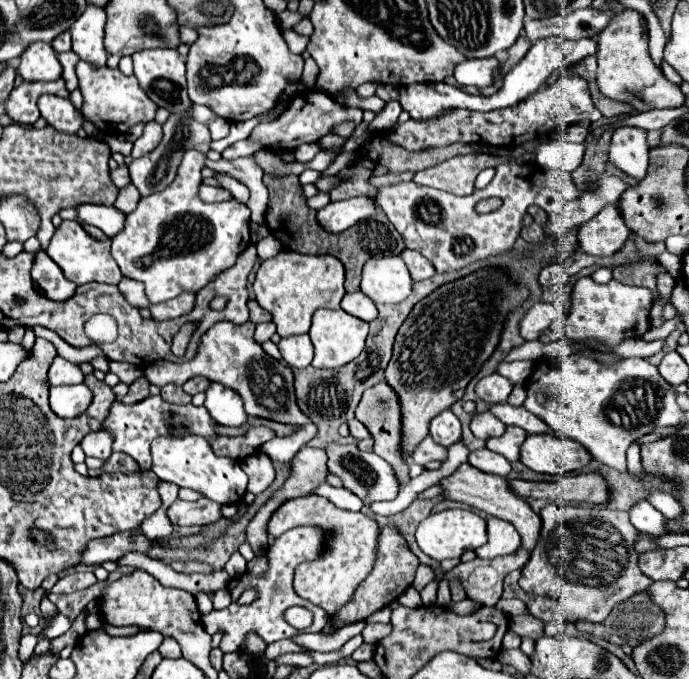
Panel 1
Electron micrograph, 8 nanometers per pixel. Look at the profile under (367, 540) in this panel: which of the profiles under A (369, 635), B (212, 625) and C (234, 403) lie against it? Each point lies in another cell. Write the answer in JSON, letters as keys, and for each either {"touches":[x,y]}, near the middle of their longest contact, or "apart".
{"A":"apart","B":{"touches":[306,561]},"C":"apart"}

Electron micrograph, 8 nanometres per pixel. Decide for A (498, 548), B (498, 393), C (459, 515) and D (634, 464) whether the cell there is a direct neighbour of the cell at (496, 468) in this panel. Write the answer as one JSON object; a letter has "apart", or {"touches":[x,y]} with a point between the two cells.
{"A":"apart","B":"apart","C":"apart","D":"apart"}

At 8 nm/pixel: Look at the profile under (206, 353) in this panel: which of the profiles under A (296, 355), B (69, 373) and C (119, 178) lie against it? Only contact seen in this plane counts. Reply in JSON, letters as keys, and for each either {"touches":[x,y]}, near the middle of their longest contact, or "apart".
{"A":{"touches":[288,365]},"B":"apart","C":"apart"}

